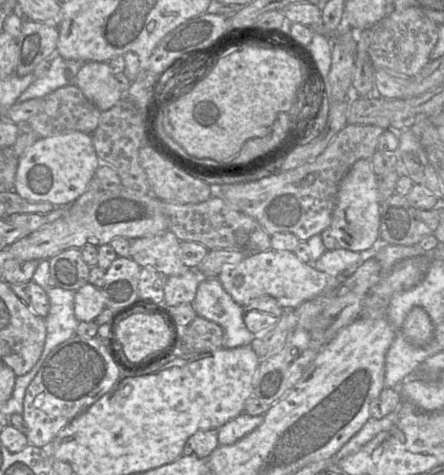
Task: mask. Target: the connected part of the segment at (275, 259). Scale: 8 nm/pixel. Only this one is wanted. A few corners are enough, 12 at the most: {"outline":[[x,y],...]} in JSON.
{"outline":[[291,251],[249,253],[217,276],[240,306],[284,310],[335,287]]}

